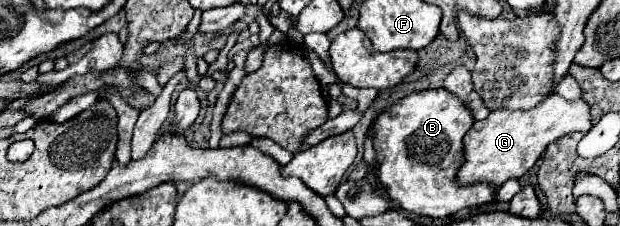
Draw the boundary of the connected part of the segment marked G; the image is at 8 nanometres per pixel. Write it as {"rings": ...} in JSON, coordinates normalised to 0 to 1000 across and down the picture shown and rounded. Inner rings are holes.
{"rings":[[[890,416],[855,487],[794,487],[787,522],[768,540],[752,593],[752,717],[739,752],[735,788],[742,814],[787,805],[797,823],[810,823],[819,788],[839,788],[842,770],[848,770],[887,628],[923,584],[945,584],[948,566],[952,469],[942,451],[939,425],[929,442],[910,442],[906,425]]]}

